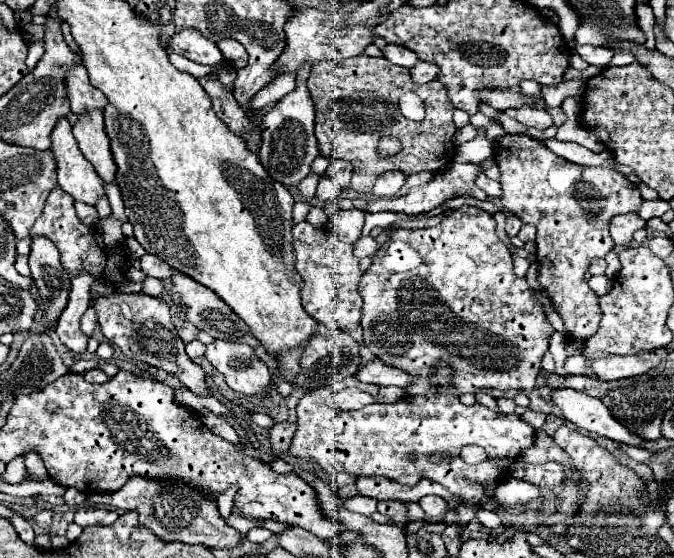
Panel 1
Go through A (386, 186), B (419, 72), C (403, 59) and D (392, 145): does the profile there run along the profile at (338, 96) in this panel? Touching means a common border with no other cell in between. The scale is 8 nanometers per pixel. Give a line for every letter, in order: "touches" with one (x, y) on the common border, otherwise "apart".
A: touches (386, 172)
B: touches (415, 82)
C: touches (394, 64)
D: touches (391, 137)

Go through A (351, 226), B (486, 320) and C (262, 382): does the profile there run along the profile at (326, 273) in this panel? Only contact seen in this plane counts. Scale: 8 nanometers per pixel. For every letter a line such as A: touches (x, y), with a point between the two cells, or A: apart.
A: touches (339, 238)
B: touches (360, 298)
C: apart

